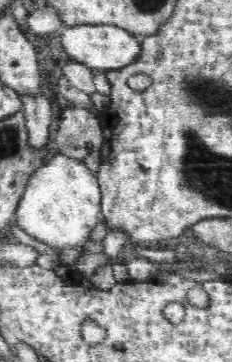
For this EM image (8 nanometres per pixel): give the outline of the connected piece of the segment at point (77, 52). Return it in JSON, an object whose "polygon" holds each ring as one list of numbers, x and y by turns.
{"polygon":[[78,25,74,29,64,26,60,36,64,52,75,60,92,70,98,72,111,72,134,65,140,54,143,53,143,42,126,30,116,25]]}

